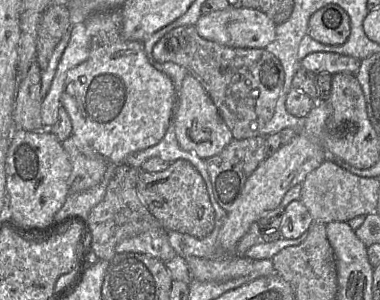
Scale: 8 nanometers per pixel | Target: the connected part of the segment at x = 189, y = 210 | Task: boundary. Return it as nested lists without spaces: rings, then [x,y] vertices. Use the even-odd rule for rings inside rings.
[[[177,160],[166,170],[156,173],[139,171],[137,191],[148,210],[167,231],[204,238],[217,225],[205,181],[200,172],[187,160]]]

